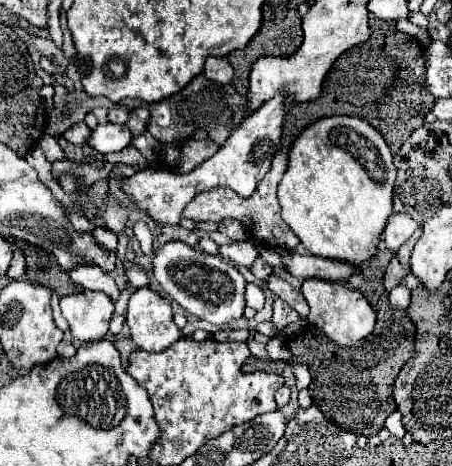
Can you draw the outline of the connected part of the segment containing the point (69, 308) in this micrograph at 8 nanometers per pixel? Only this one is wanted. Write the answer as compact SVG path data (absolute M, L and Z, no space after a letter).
M81 291L61 297L61 313L69 321L73 337L81 343L103 339L113 311L113 301L103 291Z

